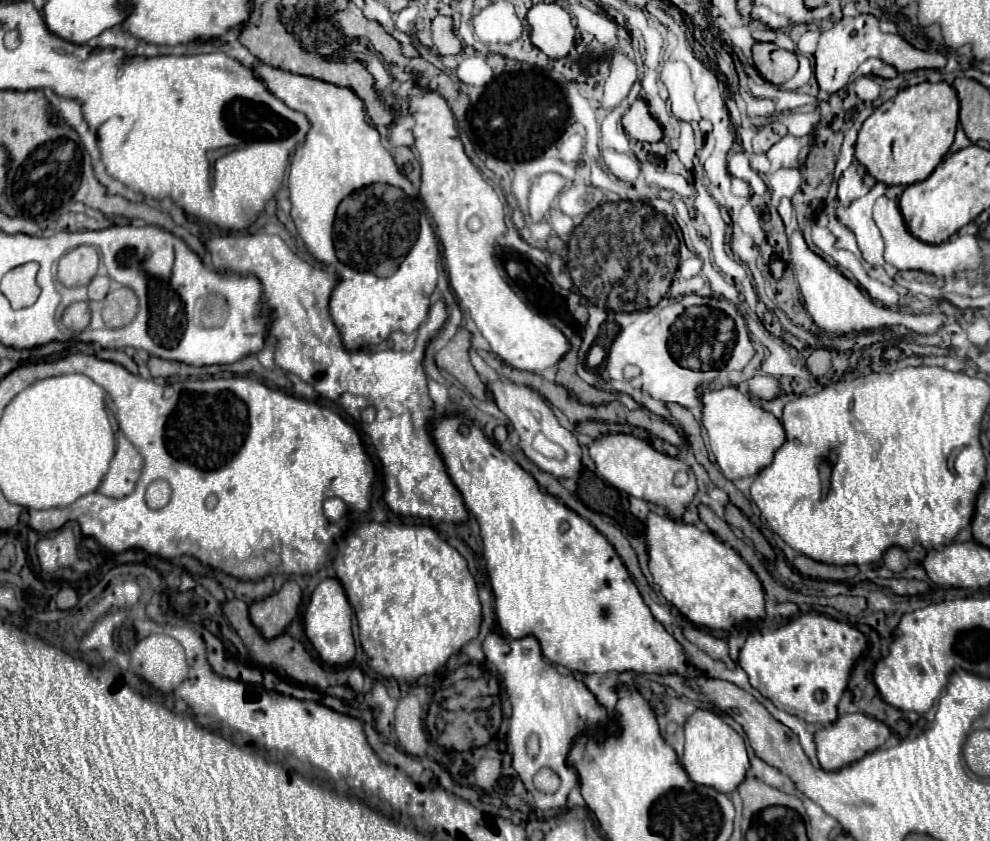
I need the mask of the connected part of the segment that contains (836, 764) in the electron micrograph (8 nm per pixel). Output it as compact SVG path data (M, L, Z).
M841 714L833 724L819 728L813 734L815 740L815 748L817 748L817 760L821 764L823 770L839 770L843 766L849 766L851 762L857 762L859 758L863 758L865 754L877 750L879 746L885 744L885 740L889 738L889 728L865 714Z

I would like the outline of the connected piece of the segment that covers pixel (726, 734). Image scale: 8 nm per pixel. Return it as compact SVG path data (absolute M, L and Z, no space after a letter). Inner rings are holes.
M697 708L685 724L685 752L681 766L697 784L711 786L723 794L733 792L749 770L749 758L743 738L713 710Z

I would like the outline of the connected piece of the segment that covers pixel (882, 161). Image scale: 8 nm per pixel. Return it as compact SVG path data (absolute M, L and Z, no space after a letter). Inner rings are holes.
M923 82L901 90L895 98L881 104L859 130L855 158L877 182L915 184L923 182L949 154L959 122L959 98L947 82Z

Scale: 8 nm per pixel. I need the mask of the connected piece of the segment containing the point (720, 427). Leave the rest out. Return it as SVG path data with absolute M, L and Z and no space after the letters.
M703 384L699 386L699 398L703 404L701 422L707 428L711 452L725 478L737 480L755 476L773 462L775 450L785 442L785 430L771 412L757 406L735 384L725 384L721 388Z

